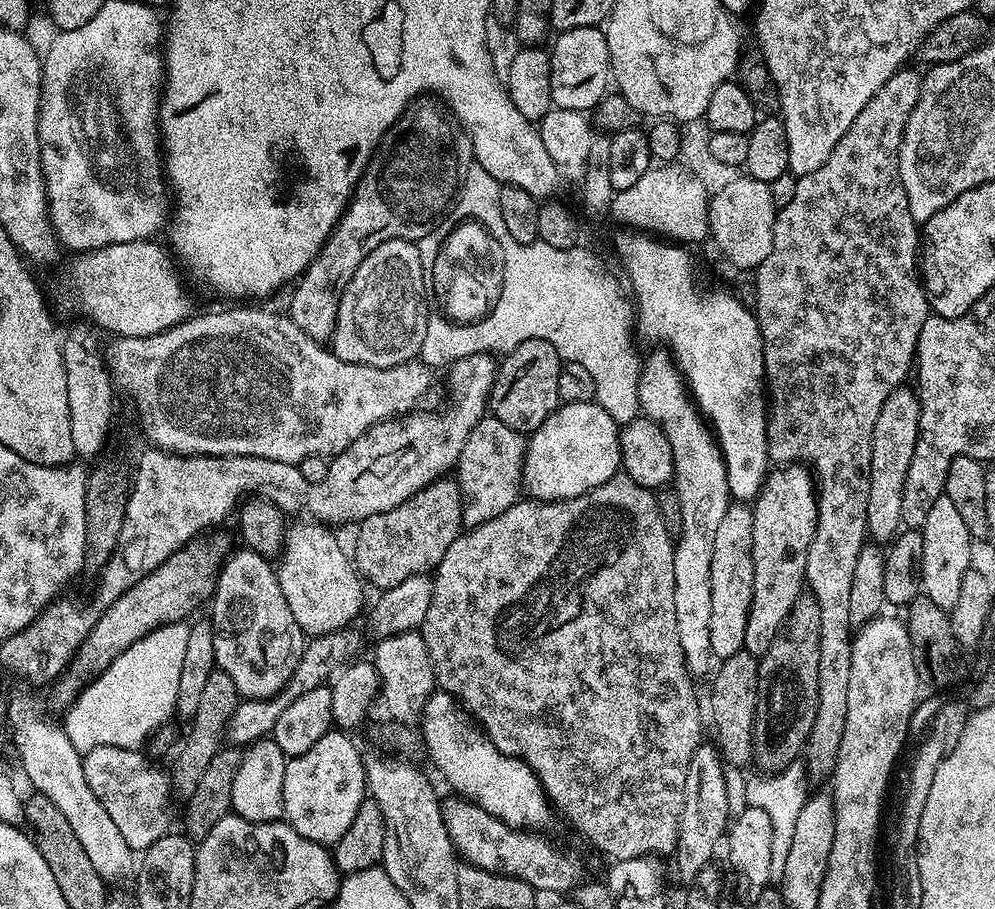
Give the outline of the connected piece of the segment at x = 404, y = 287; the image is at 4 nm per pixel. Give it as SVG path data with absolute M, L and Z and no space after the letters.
M403 238L382 242L382 246L370 250L362 266L354 270L354 278L350 278L342 294L342 302L338 302L338 316L330 341L330 350L339 360L389 368L419 357L422 338L426 338L430 304L426 299L426 261L416 248L419 247L413 241Z

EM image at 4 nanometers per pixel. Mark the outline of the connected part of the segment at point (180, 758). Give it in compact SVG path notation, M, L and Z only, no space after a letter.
M212 670L198 698L196 713L190 718L192 729L189 730L188 737L185 738L184 745L181 746L180 753L172 764L172 770L170 769L171 791L176 800L185 802L194 794L206 766L225 743L226 729L237 703L238 693L234 682L230 682L230 674Z

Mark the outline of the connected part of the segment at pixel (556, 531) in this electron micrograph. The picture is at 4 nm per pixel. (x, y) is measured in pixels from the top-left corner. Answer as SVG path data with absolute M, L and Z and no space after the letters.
M617 474L611 476L602 486L590 490L586 494L578 494L569 500L534 500L531 498L517 499L510 506L510 510L502 510L498 518L490 518L482 522L476 528L469 528L463 534L450 542L450 550L442 554L442 562L436 565L434 575L431 577L433 584L433 597L430 598L430 606L426 613L425 621L422 622L418 631L425 640L426 650L429 651L430 662L433 666L435 683L439 691L448 692L456 699L460 707L484 729L484 735L488 736L490 742L504 756L513 756L534 772L538 782L543 788L547 803L551 804L555 815L560 816L581 836L589 840L604 856L609 856L609 861L617 860L639 860L641 858L657 858L656 856L671 857L676 850L676 839L678 838L678 818L682 810L682 798L686 786L686 766L690 766L690 758L694 758L694 750L702 743L700 736L700 708L696 705L696 696L692 693L692 682L688 668L684 664L682 654L682 642L678 642L678 622L674 618L674 538L666 534L666 526L660 517L660 511L656 505L656 492L651 488L638 486L634 478Z

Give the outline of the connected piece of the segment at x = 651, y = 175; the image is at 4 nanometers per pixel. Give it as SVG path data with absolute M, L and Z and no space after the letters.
M664 162L659 166L649 168L634 186L627 190L615 193L612 197L612 207L610 209L611 219L616 219L620 226L627 226L632 230L643 230L649 234L655 234L661 238L667 238L673 242L683 242L685 245L700 244L709 239L708 226L708 203L710 195L703 188L699 178L694 173L687 170L683 163Z

